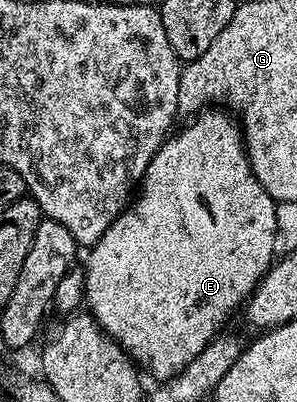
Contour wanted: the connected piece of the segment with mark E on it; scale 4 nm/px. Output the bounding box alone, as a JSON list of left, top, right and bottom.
[85,111,277,383]

